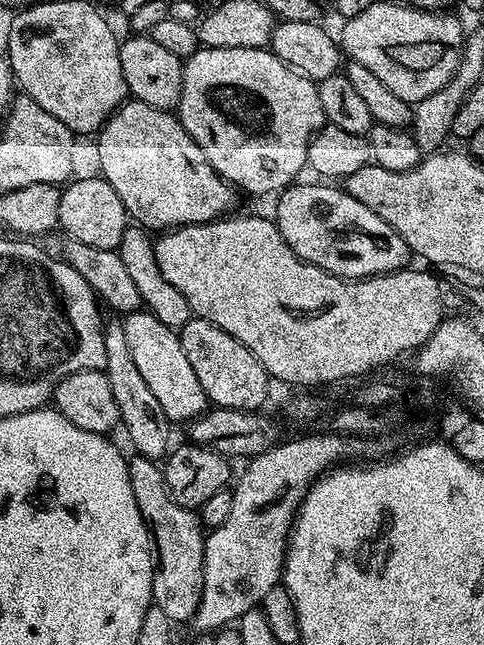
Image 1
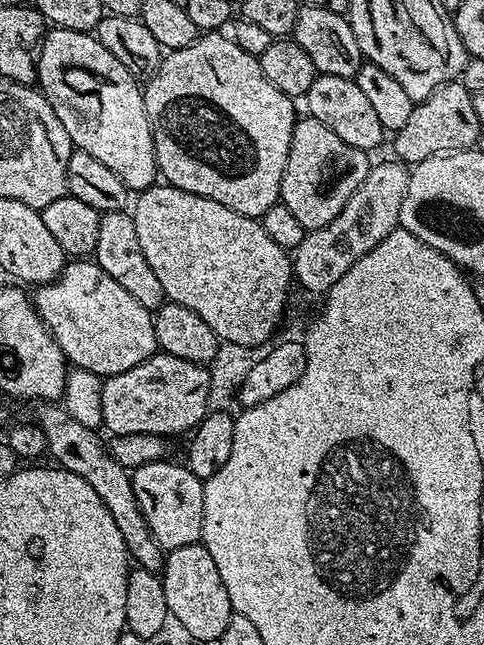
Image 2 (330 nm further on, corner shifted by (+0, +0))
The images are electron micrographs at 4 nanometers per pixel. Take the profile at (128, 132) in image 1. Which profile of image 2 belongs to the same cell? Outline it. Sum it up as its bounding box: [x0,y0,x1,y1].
[34,27,157,194]

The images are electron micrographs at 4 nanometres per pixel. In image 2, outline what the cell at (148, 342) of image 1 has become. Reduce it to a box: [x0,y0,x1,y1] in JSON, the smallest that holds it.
[34,258,157,377]

